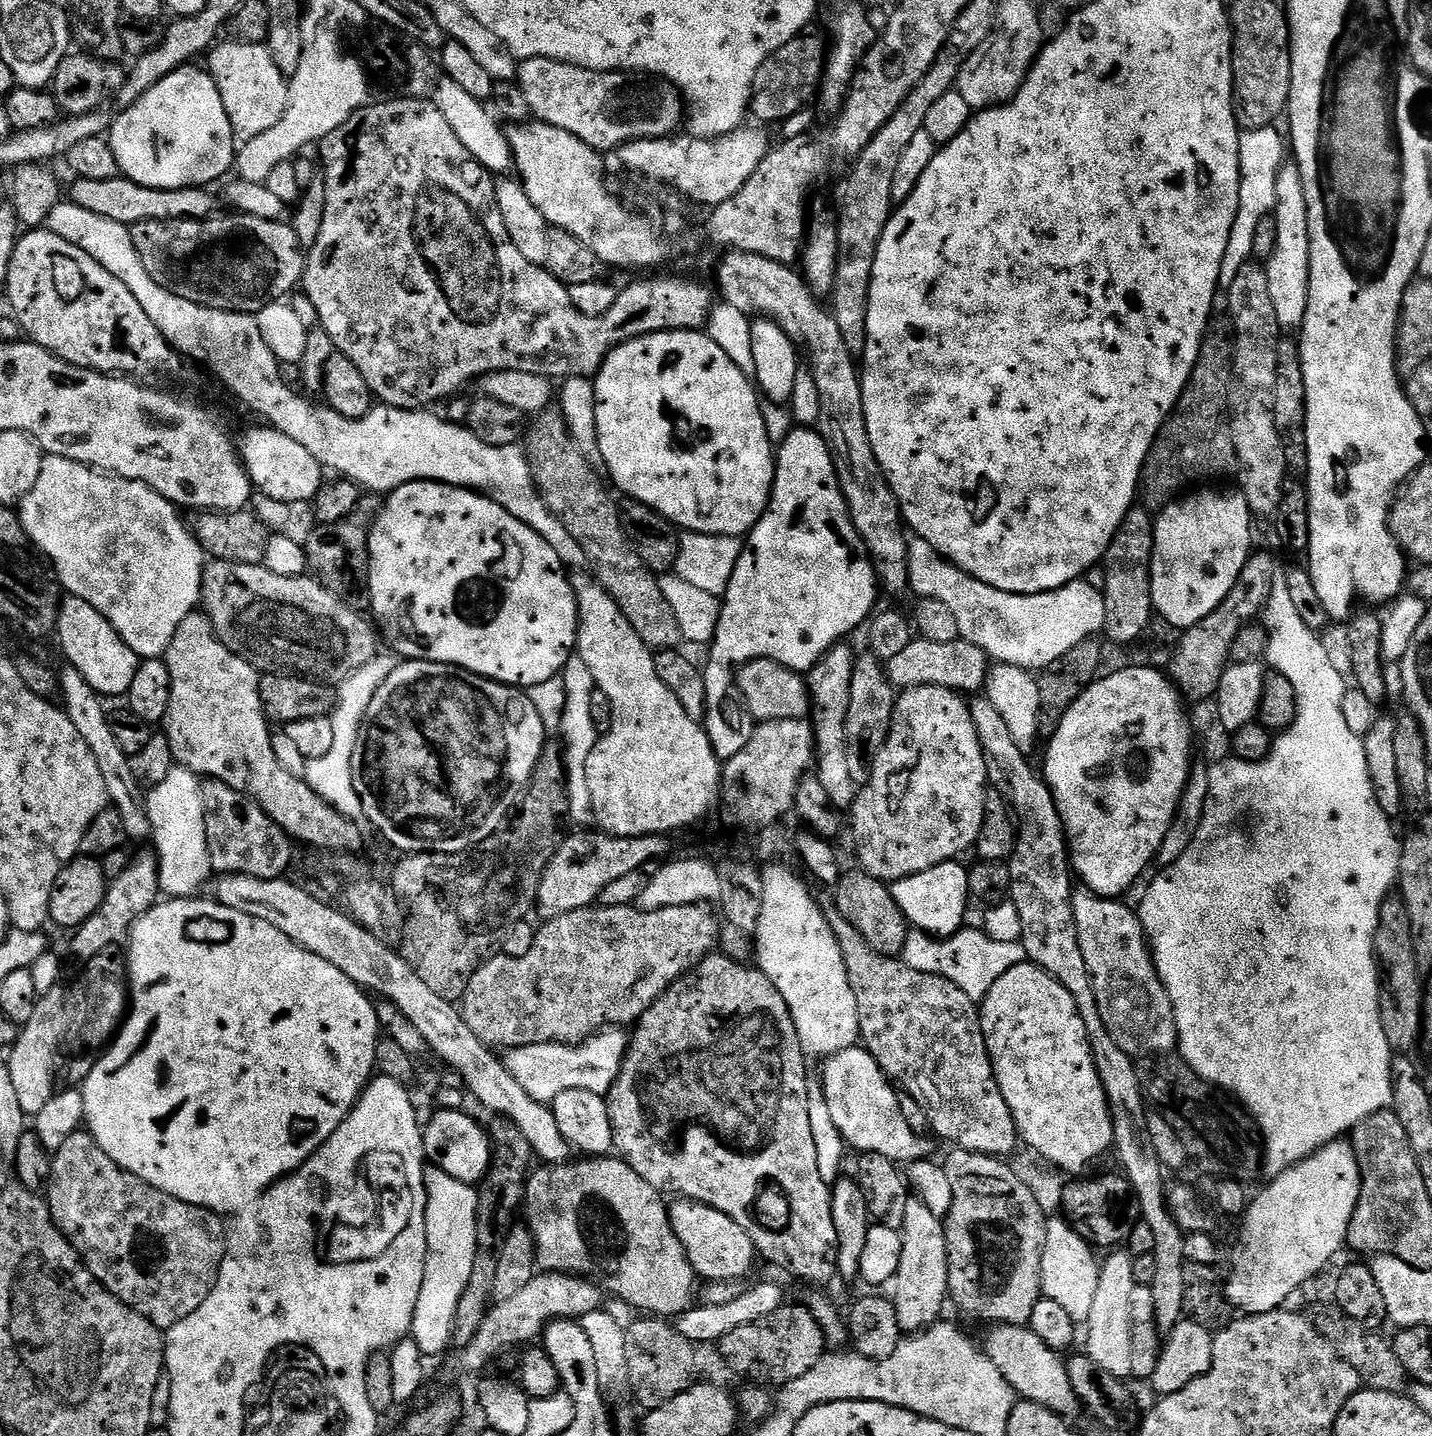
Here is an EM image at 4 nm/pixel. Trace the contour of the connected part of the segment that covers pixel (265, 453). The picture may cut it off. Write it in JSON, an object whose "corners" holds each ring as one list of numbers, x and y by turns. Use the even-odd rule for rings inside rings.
{"corners":[[263,427,250,429,238,440,240,458,244,461,248,477,252,479,253,489,291,506,297,506,303,500,315,501,326,480,325,469,314,458,314,454,306,450,306,446,294,442,294,438,286,438,286,434,282,434,277,428]]}

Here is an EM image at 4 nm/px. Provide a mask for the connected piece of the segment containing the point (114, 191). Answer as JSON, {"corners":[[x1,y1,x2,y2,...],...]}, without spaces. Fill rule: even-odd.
{"corners":[[123,174,106,178,106,182,98,182,94,178,89,180,76,178,71,182,73,183,71,203,82,206,82,210,91,210,101,218,111,218,114,222,129,226,151,220,205,220,221,211,219,198,207,187,162,190,142,186]]}

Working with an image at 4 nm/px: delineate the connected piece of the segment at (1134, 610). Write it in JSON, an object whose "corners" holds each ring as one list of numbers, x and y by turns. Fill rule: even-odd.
{"corners":[[1133,506,1122,518,1122,526,1114,534,1110,546,1106,550,1102,567,1106,573,1106,586,1103,588,1106,602,1106,622,1103,635,1109,636,1116,644,1132,644,1148,628,1148,623,1154,620,1152,606,1152,551,1154,550,1154,523,1153,513,1143,506]]}

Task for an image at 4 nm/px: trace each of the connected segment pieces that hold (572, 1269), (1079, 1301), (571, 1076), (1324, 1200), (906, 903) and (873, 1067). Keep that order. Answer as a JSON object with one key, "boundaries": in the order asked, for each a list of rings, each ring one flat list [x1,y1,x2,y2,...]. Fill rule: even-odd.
{"boundaries":[[[580,1158,577,1164,565,1162,562,1164,544,1164,537,1167,529,1175,528,1185,524,1191,524,1202,522,1205,523,1215,528,1215,526,1227,532,1232,532,1237,536,1243,536,1262,543,1271,546,1272,567,1272,569,1274,590,1274,591,1279,599,1284,605,1293,617,1296,620,1300,625,1300,632,1308,641,1308,641,1313,651,1314,656,1318,675,1318,687,1312,697,1303,698,1300,698,1277,696,1271,690,1266,686,1258,684,1247,674,1234,672,1223,668,1217,669,1205,664,1204,665,1197,642,1174,635,1172,623,1158]],[[1051,1217,1048,1220,1046,1246,1042,1256,1041,1295,1060,1303,1077,1324,1087,1323,1094,1306,1095,1291,1098,1290,1100,1262,1092,1251,1093,1247,1073,1231,1063,1217]],[[609,1026,591,1036,583,1044,535,1044,525,1048,507,1049,503,1064,539,1104,551,1105,566,1090,590,1090,607,1097,624,1065,630,1036,623,1027]],[[1341,1138,1331,1140,1314,1155,1307,1156,1294,1167,1287,1168,1281,1176,1271,1177,1260,1193,1251,1197,1244,1209,1240,1228,1240,1245,1232,1256,1232,1273,1228,1285,1222,1288,1233,1307,1249,1316,1266,1314,1284,1308,1290,1294,1301,1291,1311,1276,1316,1276,1345,1247,1350,1218,1360,1197,1360,1167,1351,1143]],[[947,860,933,868,930,874,907,876,904,880,891,881,892,897,908,919,913,929,928,933,929,936,943,938,953,936,965,927,964,911,970,905,968,891,968,868,956,860]],[[857,1046,842,1050,836,1056,823,1061,822,1083,826,1094,826,1106,830,1106,830,1118,844,1136,845,1145,857,1148,857,1153,882,1154,897,1162,922,1160,933,1155,928,1138,921,1138,910,1130,910,1122,902,1118,900,1096,884,1071,874,1062,867,1048]]]}

